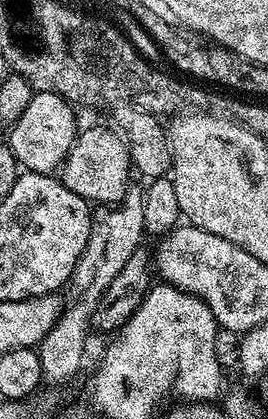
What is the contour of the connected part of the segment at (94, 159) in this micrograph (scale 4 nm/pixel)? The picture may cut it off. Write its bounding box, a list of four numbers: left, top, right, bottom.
[61,129,133,203]

